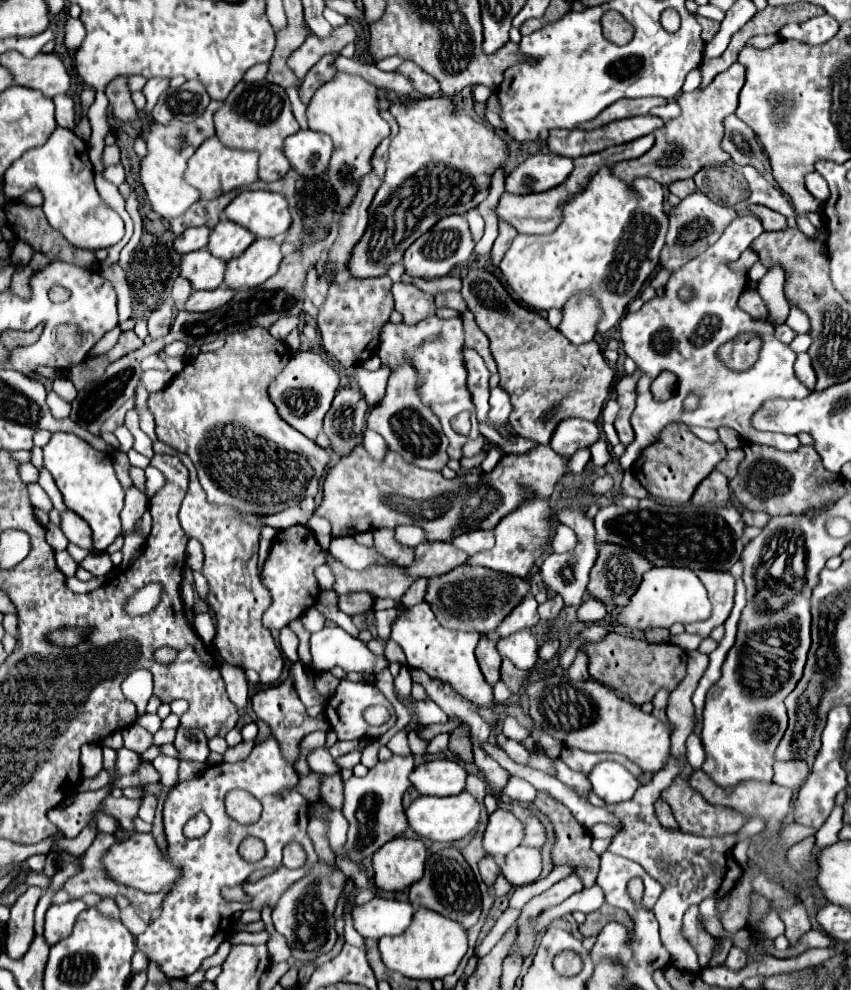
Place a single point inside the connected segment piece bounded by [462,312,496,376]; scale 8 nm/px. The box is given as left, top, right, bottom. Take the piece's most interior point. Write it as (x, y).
(475, 338)

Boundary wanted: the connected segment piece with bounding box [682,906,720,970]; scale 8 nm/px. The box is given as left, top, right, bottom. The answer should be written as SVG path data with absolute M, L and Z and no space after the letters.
M692 906L686 914L684 914L684 926L682 926L682 934L688 940L688 944L694 948L698 955L701 970L708 967L708 960L711 960L714 950L720 946L718 938L712 938L700 924L698 920L698 908Z

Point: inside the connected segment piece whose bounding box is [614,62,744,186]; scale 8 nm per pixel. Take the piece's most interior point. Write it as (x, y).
(683, 145)

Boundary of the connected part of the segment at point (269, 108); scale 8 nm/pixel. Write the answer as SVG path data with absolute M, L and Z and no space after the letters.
M240 80L234 90L224 100L224 106L214 114L216 138L234 150L256 150L260 154L258 178L264 182L280 180L288 170L290 162L282 152L282 142L286 136L298 132L298 122L290 110L290 100L278 84L266 80L244 82Z

